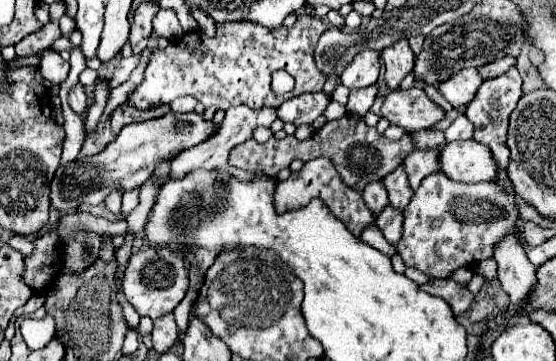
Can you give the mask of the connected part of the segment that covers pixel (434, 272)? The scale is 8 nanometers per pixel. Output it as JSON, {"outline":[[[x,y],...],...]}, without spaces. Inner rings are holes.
{"outline":[[[441,172],[423,178],[403,216],[403,238],[397,250],[407,266],[415,266],[431,278],[447,278],[455,268],[489,258],[501,236],[515,232],[519,226],[513,192],[499,190],[493,182],[455,182]]]}

